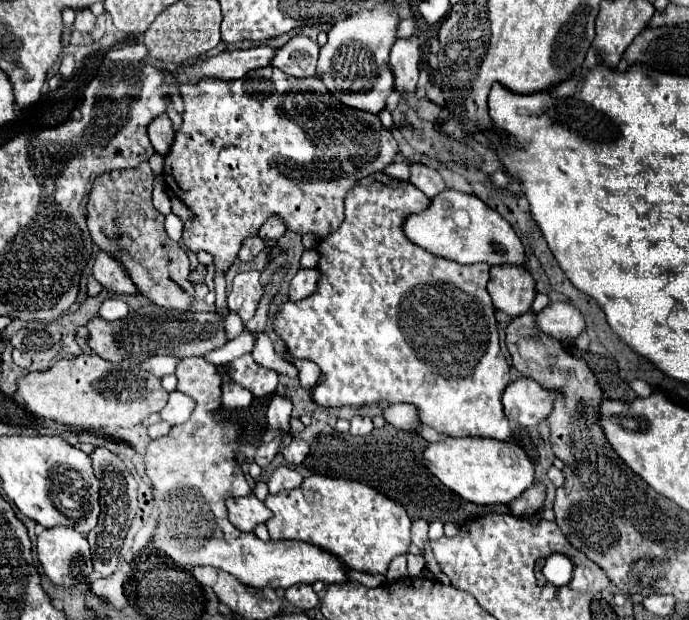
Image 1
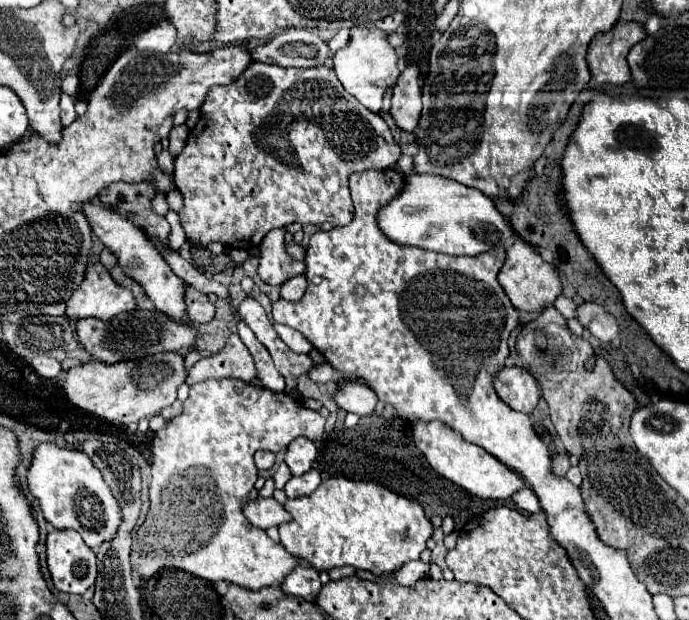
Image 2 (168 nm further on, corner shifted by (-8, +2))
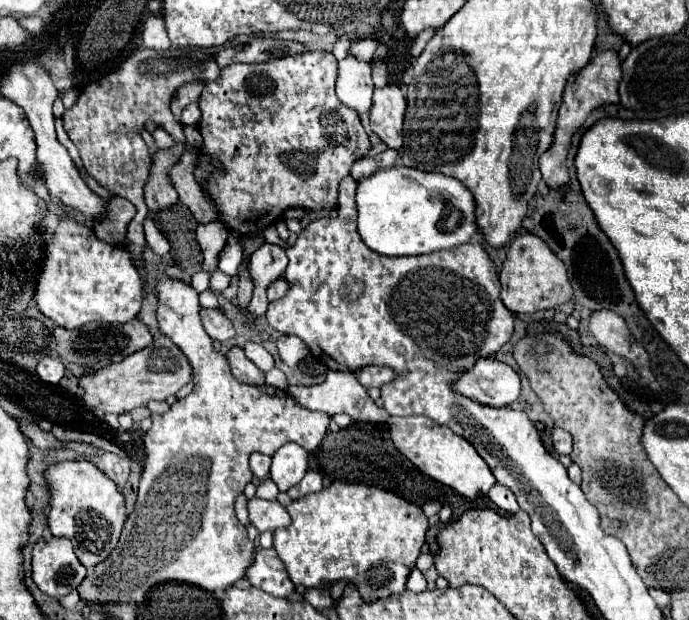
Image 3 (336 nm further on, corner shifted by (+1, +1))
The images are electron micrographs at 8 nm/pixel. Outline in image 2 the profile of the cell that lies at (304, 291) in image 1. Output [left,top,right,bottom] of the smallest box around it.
[281,275,307,301]

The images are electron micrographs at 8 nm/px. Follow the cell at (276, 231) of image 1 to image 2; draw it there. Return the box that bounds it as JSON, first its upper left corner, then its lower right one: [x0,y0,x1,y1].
[259,229,305,285]

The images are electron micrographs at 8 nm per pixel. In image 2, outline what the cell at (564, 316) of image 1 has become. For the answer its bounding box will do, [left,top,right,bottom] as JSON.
[577,303,619,343]

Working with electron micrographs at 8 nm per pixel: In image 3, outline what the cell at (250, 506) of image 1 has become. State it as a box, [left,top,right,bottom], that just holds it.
[248,498,292,532]

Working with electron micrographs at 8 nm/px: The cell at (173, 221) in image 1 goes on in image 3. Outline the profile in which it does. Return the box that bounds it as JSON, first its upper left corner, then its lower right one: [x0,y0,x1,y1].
[144,218,170,256]

